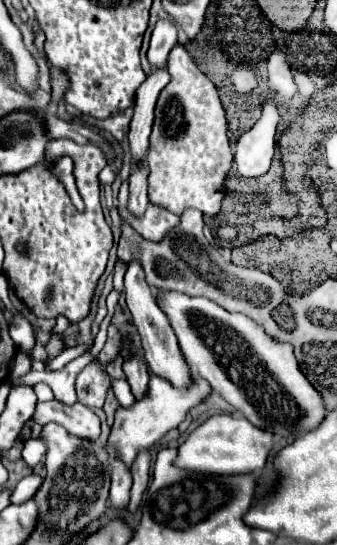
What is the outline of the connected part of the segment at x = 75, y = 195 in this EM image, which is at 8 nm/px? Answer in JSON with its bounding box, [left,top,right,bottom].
[54,155,85,212]

